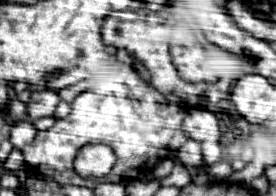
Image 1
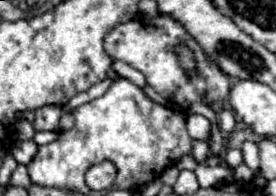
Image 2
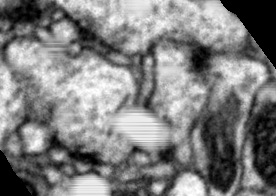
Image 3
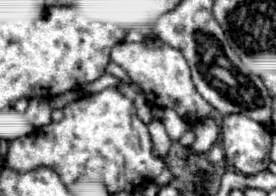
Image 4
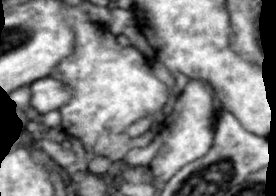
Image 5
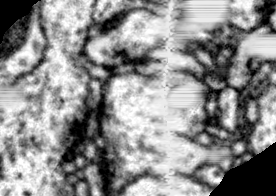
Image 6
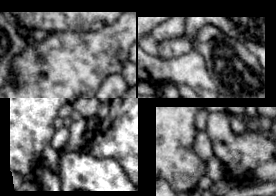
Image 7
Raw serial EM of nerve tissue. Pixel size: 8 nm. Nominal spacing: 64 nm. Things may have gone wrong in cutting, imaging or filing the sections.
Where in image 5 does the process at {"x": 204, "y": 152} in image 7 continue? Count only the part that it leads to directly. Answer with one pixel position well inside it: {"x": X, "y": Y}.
{"x": 114, "y": 147}

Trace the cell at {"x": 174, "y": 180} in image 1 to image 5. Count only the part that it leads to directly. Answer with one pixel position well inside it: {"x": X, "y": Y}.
{"x": 91, "y": 191}

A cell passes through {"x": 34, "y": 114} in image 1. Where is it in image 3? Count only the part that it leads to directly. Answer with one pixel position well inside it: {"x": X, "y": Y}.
{"x": 66, "y": 31}

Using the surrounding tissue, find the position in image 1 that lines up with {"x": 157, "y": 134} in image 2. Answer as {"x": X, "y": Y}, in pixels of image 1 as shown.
{"x": 153, "y": 126}

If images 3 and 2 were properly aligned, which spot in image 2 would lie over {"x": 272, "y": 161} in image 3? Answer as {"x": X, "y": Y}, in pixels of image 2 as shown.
{"x": 269, "y": 14}

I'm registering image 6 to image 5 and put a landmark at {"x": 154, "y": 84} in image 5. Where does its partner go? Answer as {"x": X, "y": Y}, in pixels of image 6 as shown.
{"x": 116, "y": 93}

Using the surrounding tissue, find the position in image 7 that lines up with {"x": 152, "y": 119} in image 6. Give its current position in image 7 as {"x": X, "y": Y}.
{"x": 163, "y": 139}

